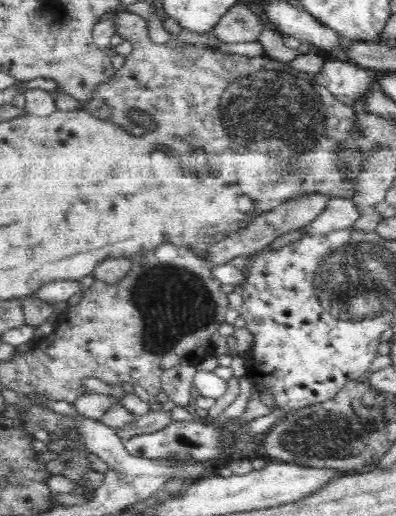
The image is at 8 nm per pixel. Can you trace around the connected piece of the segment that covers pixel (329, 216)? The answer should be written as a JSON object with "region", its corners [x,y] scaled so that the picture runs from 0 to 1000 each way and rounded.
{"region":[[[833,382],[823,403],[768,440],[768,455],[818,455],[843,446],[884,444],[914,417],[886,386]]]}

